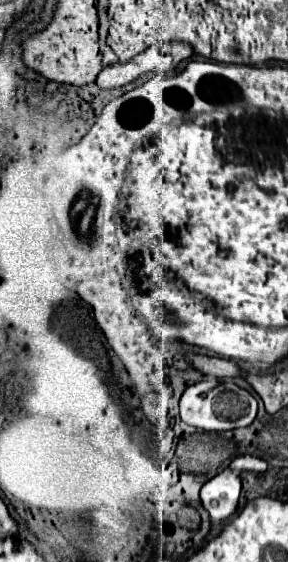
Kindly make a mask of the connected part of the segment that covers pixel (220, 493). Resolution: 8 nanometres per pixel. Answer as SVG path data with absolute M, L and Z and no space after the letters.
M224 469L222 473L208 479L200 489L200 499L204 509L210 513L212 521L224 521L234 515L240 497L240 473Z

